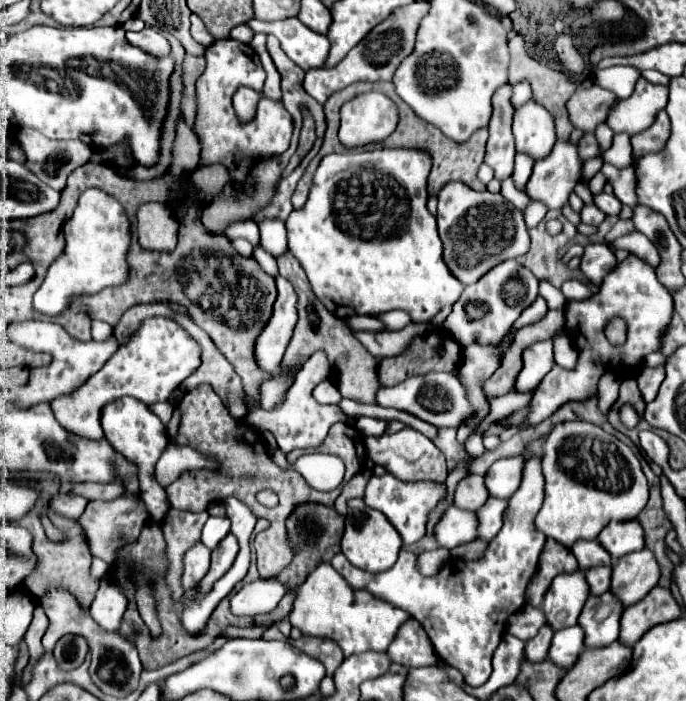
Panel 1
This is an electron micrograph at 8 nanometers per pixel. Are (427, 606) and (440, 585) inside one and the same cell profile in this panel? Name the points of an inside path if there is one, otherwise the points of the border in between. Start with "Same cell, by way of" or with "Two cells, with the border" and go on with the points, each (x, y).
Same cell, by way of (433, 597)

